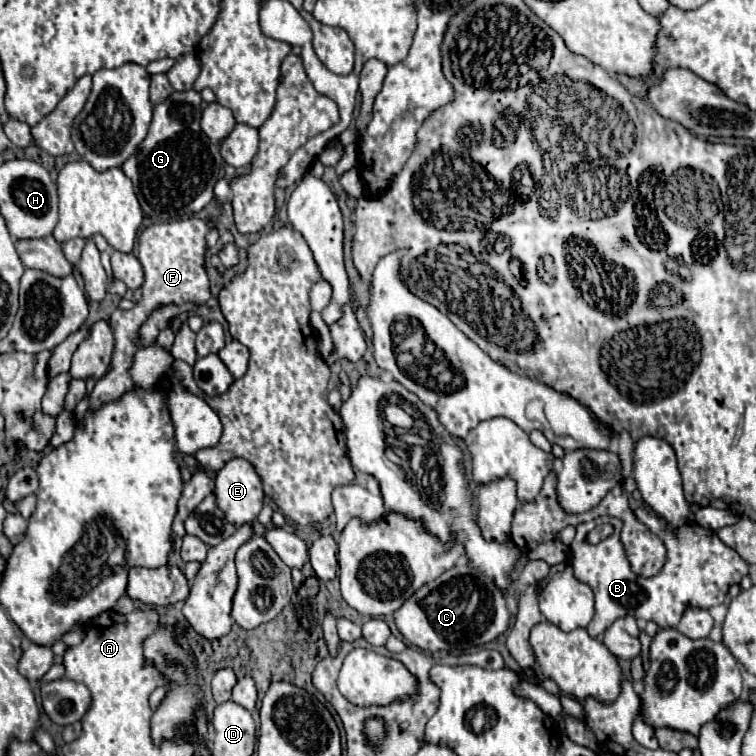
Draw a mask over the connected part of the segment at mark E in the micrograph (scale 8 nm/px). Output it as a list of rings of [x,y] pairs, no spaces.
[[[231,459],[217,473],[217,507],[237,527],[255,521],[263,507],[263,483],[255,467],[243,459]]]

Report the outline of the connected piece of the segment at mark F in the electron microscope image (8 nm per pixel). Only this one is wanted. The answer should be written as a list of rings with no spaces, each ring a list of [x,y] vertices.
[[[187,217],[167,223],[155,223],[147,227],[139,237],[139,251],[137,259],[145,269],[145,283],[141,287],[141,299],[135,303],[133,309],[123,311],[115,309],[111,313],[109,325],[115,335],[115,353],[111,359],[109,373],[95,383],[95,389],[89,397],[89,409],[99,409],[99,405],[107,405],[107,401],[119,401],[123,393],[135,389],[131,379],[131,365],[135,353],[143,347],[141,341],[141,327],[163,305],[181,305],[183,302],[193,302],[196,305],[205,304],[209,299],[209,277],[205,271],[207,259],[207,233],[211,231],[209,221],[201,217]]]

